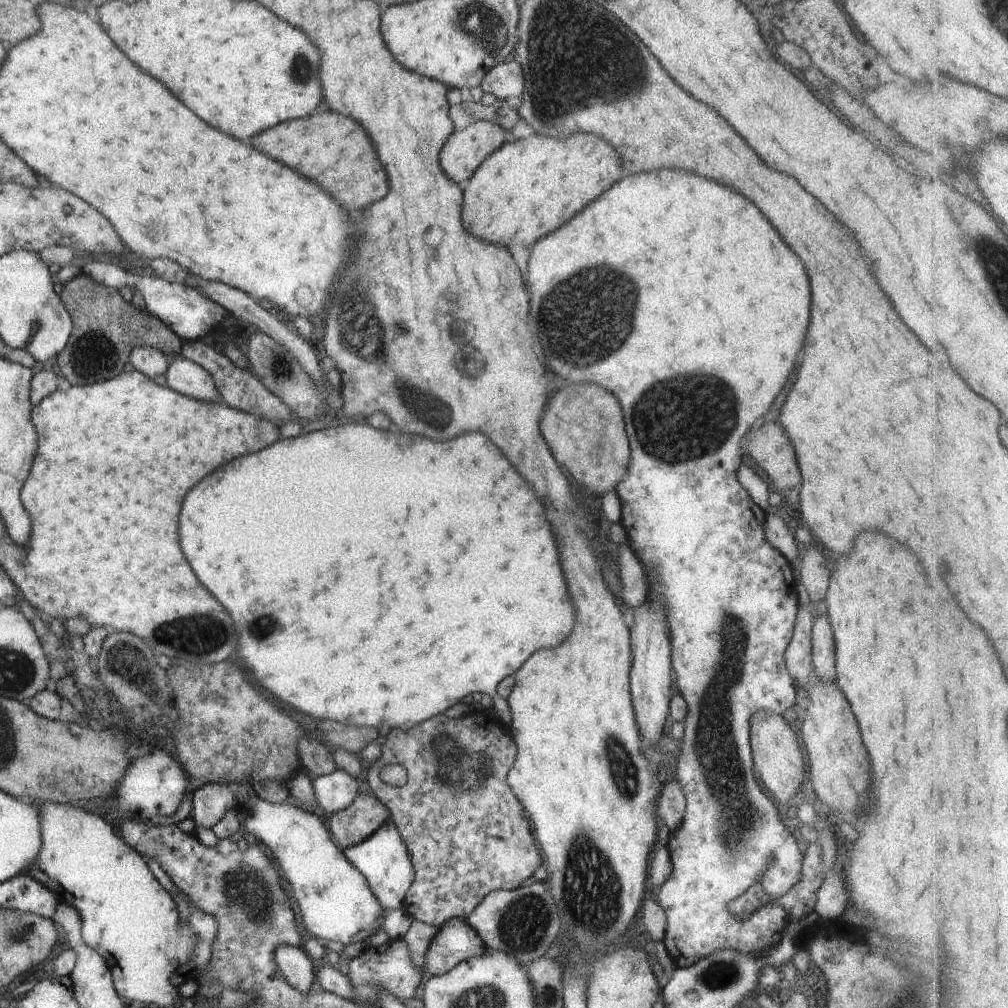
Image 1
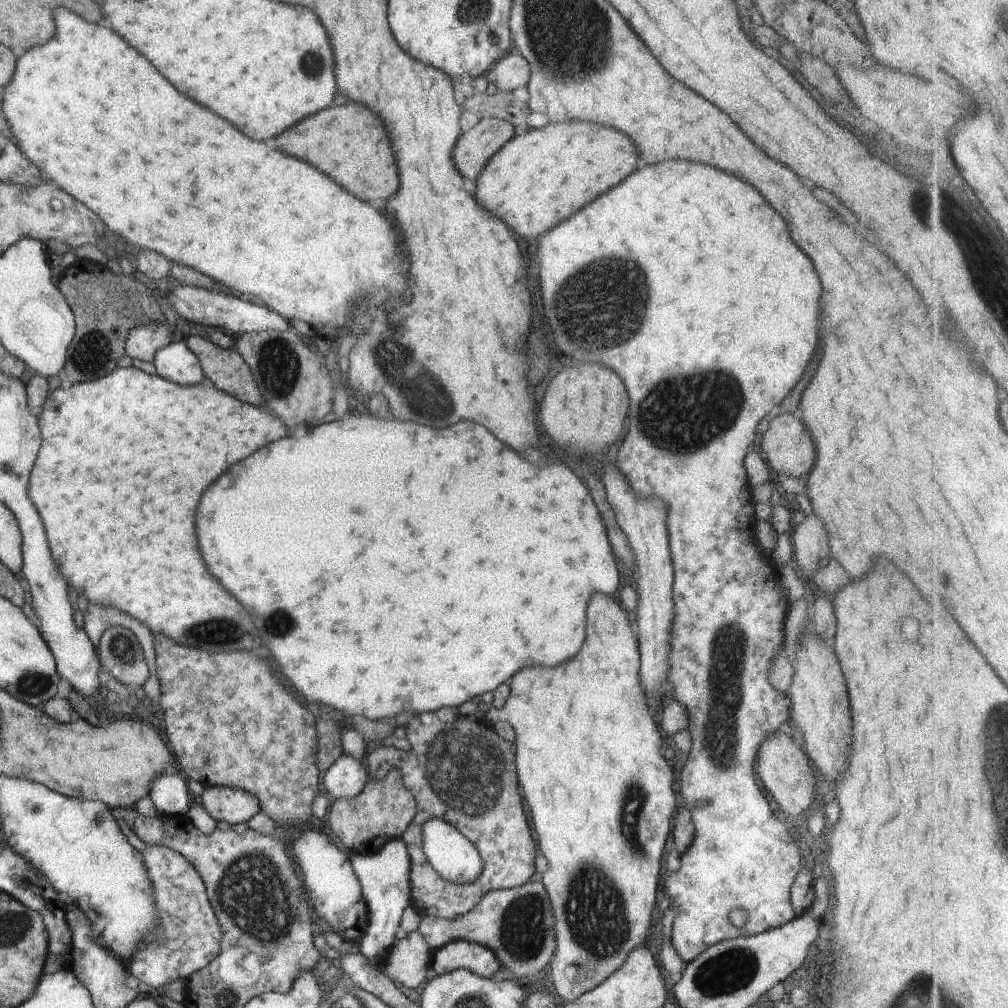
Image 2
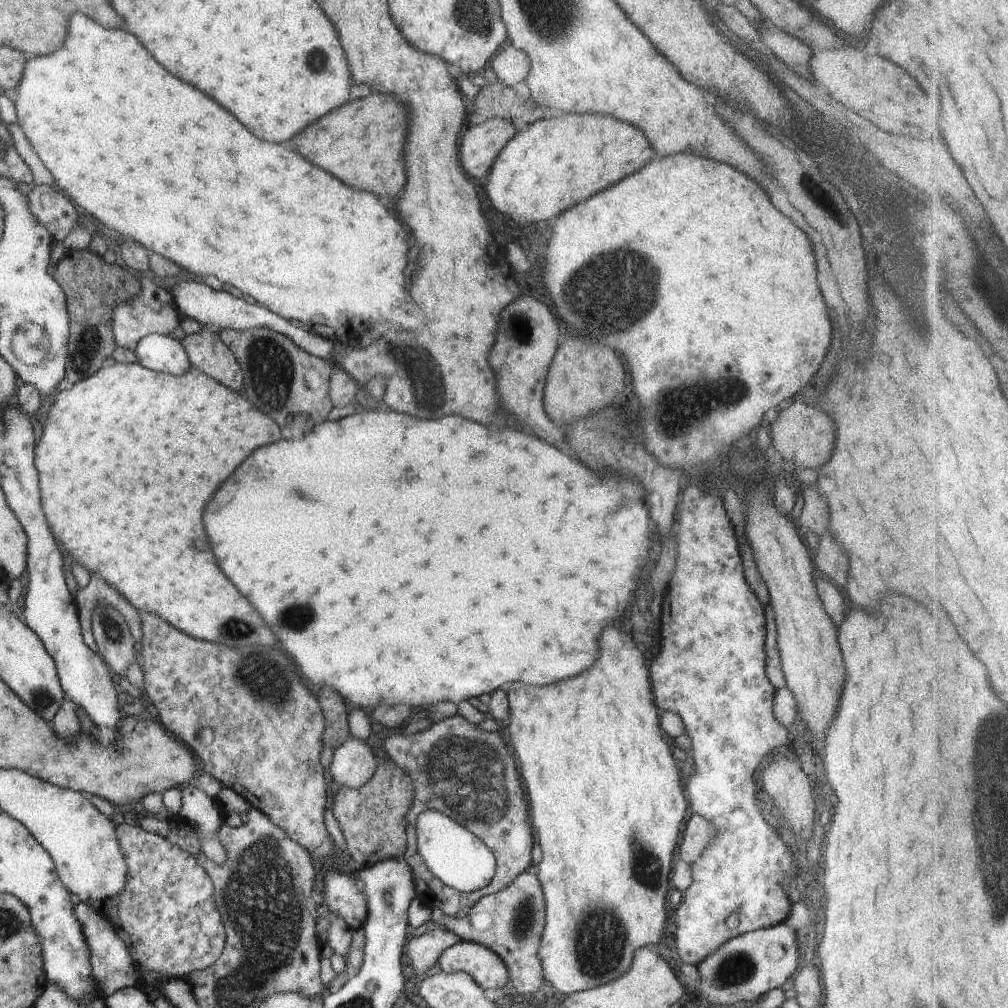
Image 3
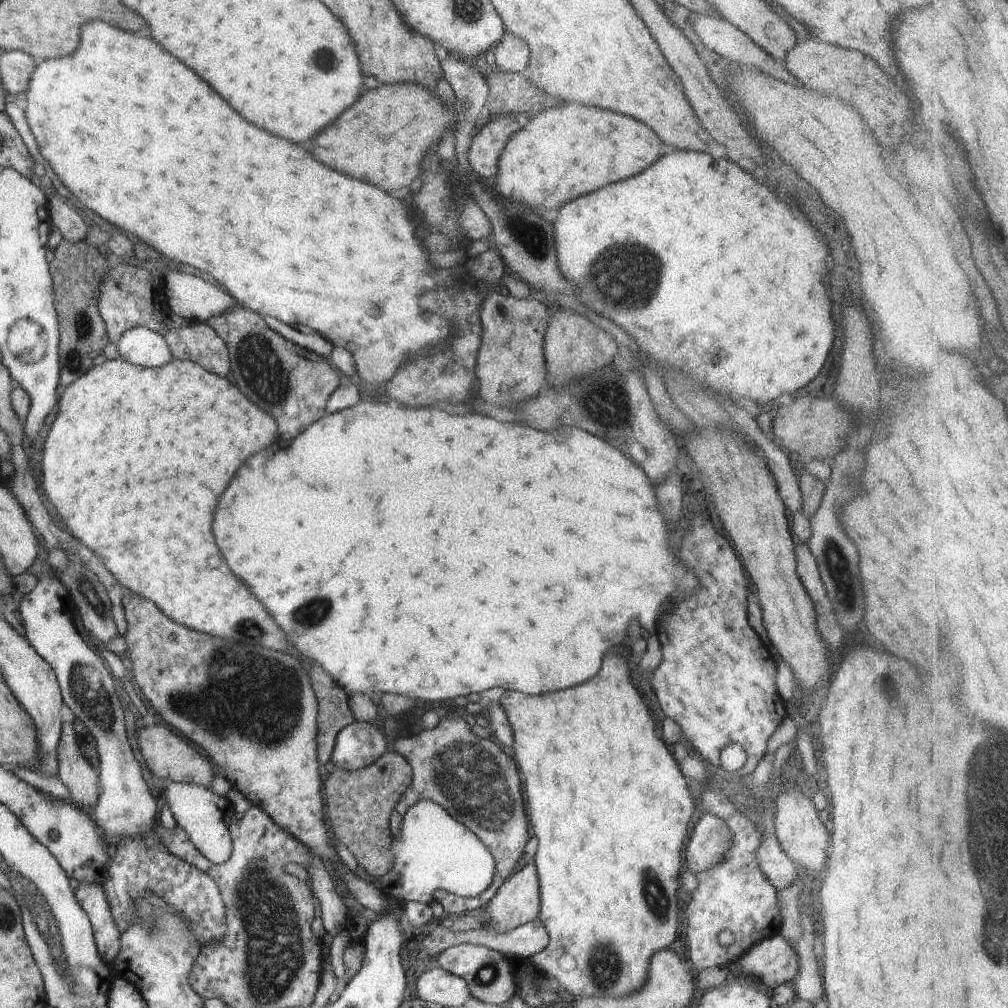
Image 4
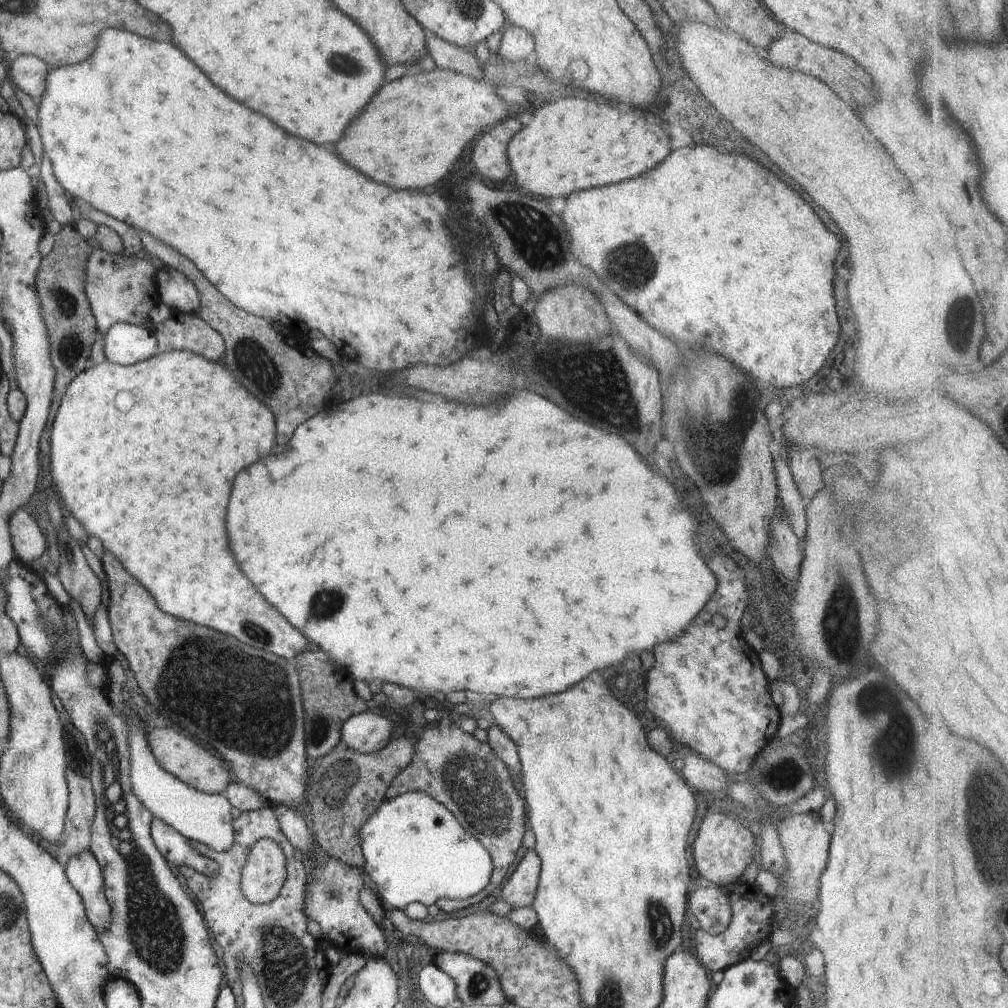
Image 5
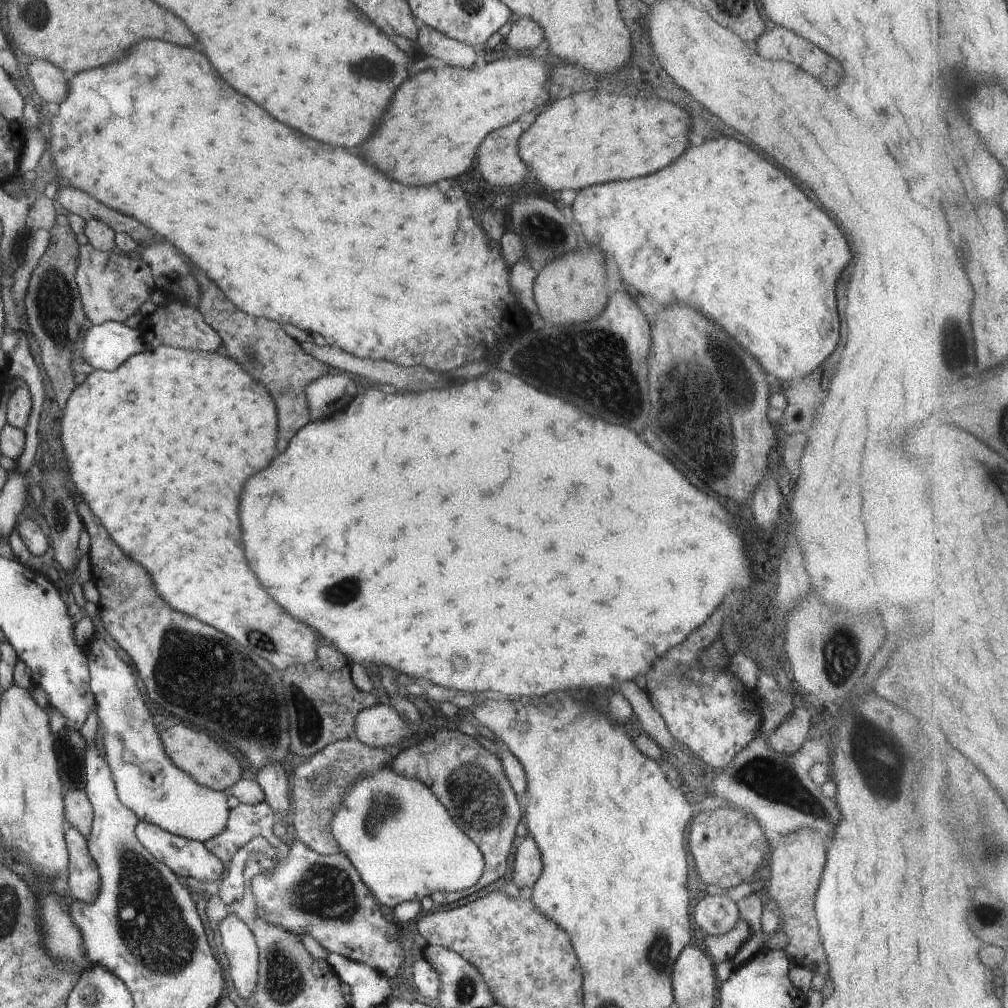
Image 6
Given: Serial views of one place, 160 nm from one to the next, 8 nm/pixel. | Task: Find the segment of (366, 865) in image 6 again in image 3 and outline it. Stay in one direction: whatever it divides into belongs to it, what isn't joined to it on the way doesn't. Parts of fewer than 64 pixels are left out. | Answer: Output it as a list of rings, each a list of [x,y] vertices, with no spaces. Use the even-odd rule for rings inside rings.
[[[430,809],[417,816],[415,827],[419,855],[436,878],[461,893],[488,886],[495,873],[495,856],[484,842],[465,826],[456,824],[449,816],[436,809]]]

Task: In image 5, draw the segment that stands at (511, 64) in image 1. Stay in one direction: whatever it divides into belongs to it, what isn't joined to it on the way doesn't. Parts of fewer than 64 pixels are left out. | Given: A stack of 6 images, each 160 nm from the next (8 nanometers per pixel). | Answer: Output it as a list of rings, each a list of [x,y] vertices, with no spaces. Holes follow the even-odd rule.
[[[507,22],[498,52],[507,61],[522,63],[535,52],[534,37],[527,30]]]

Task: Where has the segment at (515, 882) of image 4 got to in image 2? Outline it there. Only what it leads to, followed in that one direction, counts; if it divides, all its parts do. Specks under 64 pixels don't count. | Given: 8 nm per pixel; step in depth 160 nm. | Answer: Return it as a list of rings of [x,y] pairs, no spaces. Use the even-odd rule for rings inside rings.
[[[527,882],[525,885],[513,889],[500,889],[490,891],[482,897],[482,900],[465,915],[455,919],[441,919],[423,915],[418,932],[424,937],[426,944],[435,951],[447,942],[460,939],[478,943],[489,948],[510,972],[514,972],[518,978],[531,976],[539,970],[546,968],[556,952],[555,918],[550,898],[544,890],[542,882]]]

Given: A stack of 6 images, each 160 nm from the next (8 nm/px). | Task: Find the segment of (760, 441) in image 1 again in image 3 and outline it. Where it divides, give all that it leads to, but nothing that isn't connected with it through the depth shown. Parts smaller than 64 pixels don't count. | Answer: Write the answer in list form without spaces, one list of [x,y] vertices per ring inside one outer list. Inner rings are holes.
[[[792,404],[782,411],[778,410],[778,415],[771,420],[769,429],[772,449],[776,450],[792,469],[817,470],[830,460],[834,446],[834,424],[822,410],[816,410],[806,404]]]

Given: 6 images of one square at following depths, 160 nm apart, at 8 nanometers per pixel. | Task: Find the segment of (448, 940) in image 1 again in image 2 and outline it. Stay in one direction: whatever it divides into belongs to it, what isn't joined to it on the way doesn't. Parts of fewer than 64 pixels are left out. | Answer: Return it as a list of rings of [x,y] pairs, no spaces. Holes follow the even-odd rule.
[[[460,939],[447,942],[433,951],[431,964],[437,975],[466,969],[481,977],[492,977],[501,965],[489,948]]]

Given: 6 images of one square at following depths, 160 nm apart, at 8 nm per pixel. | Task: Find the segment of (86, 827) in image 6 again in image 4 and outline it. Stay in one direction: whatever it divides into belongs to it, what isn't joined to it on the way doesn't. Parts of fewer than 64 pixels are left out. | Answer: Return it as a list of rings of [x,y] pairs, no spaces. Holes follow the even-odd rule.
[[[69,717],[64,718],[61,728],[62,736],[56,750],[59,765],[57,776],[69,790],[69,802],[82,812],[92,814],[99,800],[98,774],[82,756]]]

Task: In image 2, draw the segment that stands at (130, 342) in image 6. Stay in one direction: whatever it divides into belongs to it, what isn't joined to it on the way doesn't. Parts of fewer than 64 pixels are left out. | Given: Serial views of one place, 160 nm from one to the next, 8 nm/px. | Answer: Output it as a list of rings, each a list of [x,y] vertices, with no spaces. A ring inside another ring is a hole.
[[[182,341],[171,342],[157,350],[153,364],[160,377],[177,385],[201,385],[207,382],[198,357]]]

